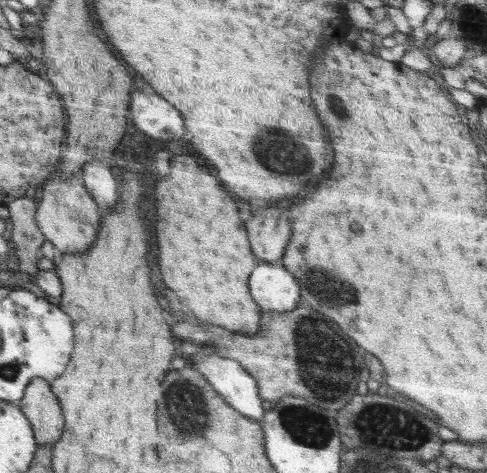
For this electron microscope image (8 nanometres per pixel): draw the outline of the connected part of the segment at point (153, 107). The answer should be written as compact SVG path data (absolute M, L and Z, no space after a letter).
M134 91L129 103L129 113L136 129L156 139L180 139L184 135L182 115L168 105L162 97Z

